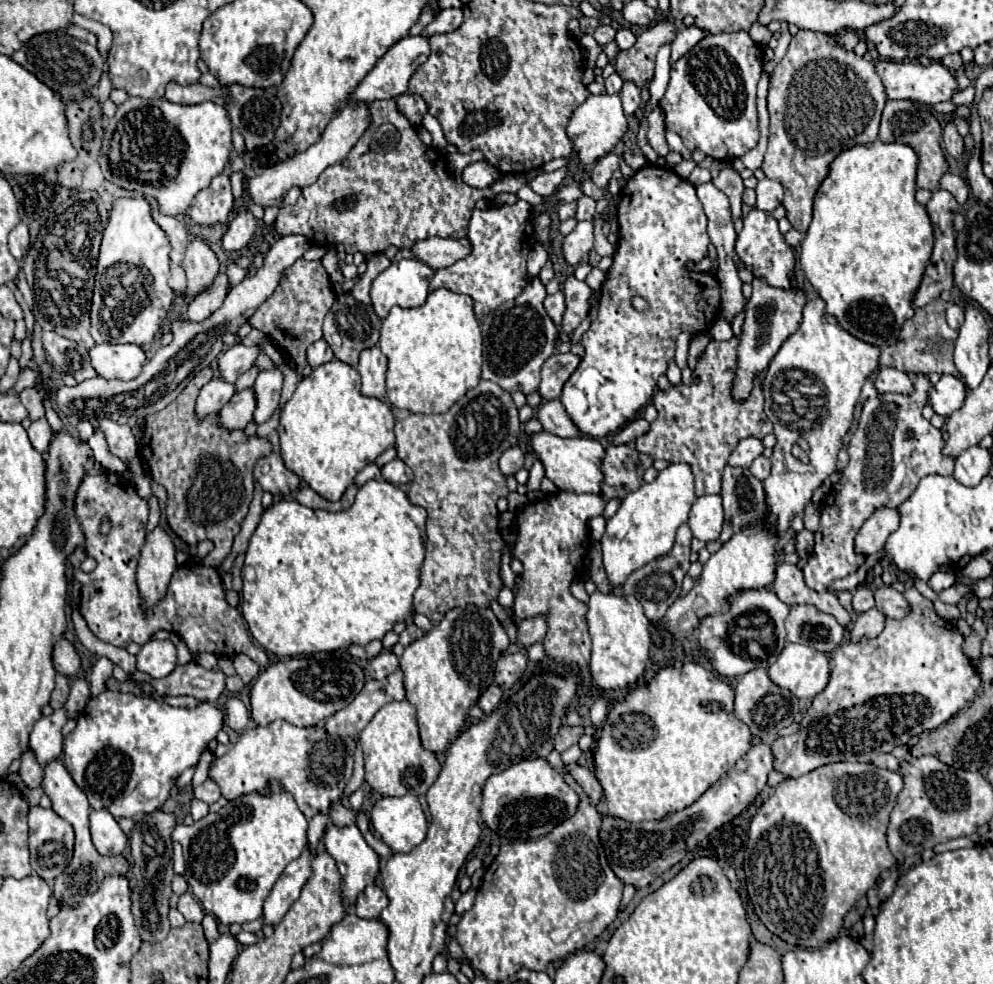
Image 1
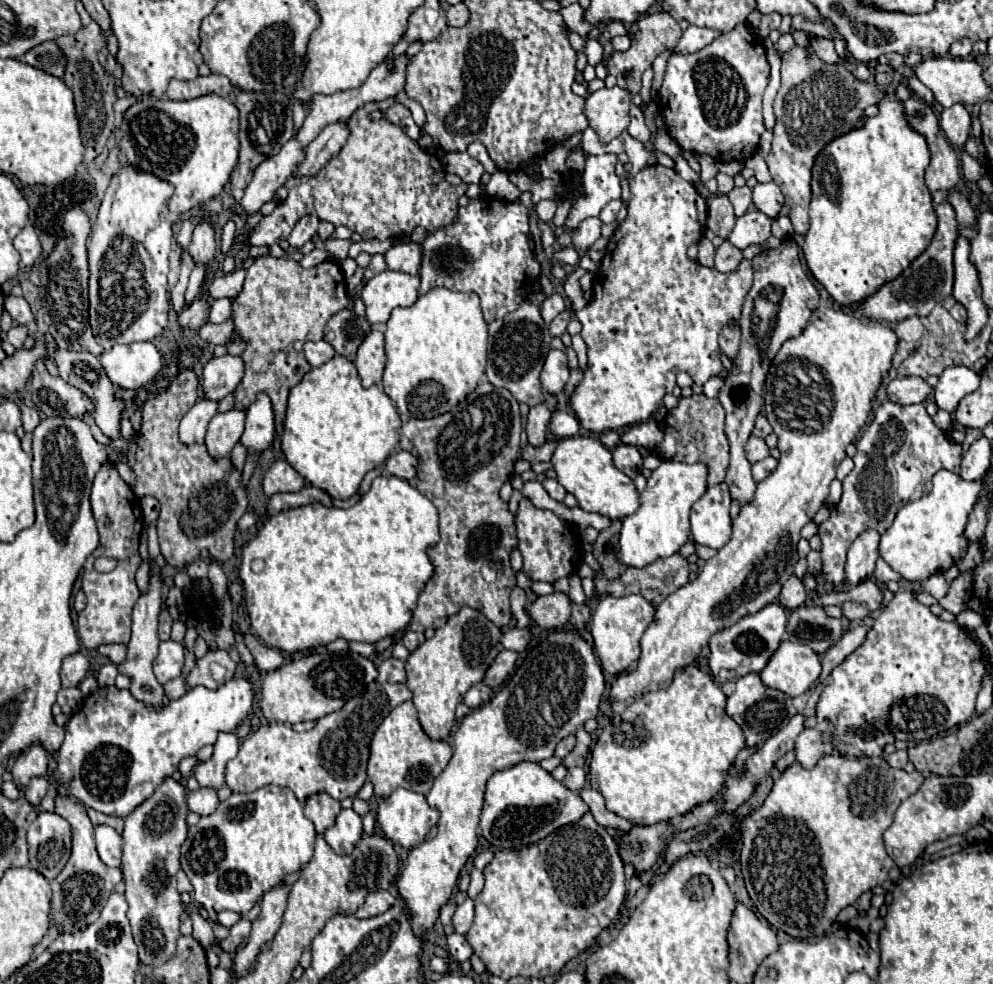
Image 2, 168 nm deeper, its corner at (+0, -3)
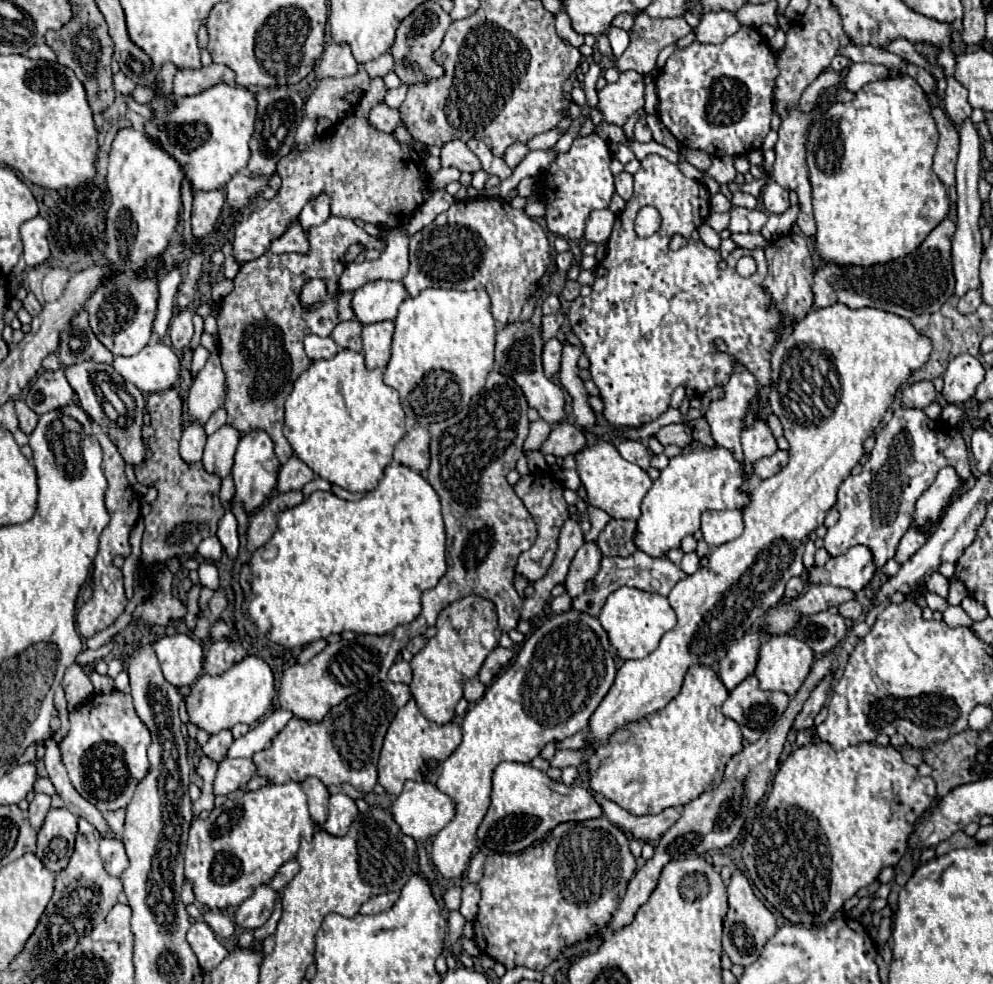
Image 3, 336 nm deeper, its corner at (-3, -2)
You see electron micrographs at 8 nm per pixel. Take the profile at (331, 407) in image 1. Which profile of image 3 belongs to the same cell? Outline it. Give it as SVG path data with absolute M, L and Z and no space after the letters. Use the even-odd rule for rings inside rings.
M341 350L329 360L315 360L297 378L285 402L283 434L295 454L315 474L349 492L365 494L379 486L393 458L393 448L405 432L399 394L383 384L379 368L365 368L359 352Z

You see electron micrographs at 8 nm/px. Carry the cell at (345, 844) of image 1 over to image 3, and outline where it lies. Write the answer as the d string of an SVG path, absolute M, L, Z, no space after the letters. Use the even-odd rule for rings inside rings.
M333 794L329 798L329 816L325 820L325 830L333 836L343 836L347 834L353 818L357 816L357 806L353 802L353 798L345 796L345 794Z

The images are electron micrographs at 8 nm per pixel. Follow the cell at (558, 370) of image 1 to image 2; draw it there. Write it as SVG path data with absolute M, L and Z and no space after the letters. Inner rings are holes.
M552 349L546 357L544 369L540 373L540 383L542 389L550 395L558 395L564 391L564 385L568 383L570 369L568 369L568 357L564 351Z

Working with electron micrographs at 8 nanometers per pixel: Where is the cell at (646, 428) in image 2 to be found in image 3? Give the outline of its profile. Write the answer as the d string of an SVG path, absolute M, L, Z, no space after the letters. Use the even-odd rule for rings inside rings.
M669 424L669 426L663 426L655 436L659 438L659 442L663 446L677 444L679 448L685 448L693 440L691 428L687 424Z

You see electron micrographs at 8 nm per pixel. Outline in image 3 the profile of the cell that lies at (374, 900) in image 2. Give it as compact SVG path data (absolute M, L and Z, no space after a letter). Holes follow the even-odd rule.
M381 894L381 896L373 896L373 898L369 898L363 906L361 906L361 914L381 914L381 912L385 912L385 910L389 910L393 906L393 902L391 902L391 898L387 896L387 894Z

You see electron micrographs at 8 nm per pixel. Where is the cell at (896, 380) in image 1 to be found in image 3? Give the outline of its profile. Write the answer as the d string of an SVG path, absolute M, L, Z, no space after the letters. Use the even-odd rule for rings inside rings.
M929 380L917 382L903 390L903 404L907 408L927 408L935 402L935 388Z

